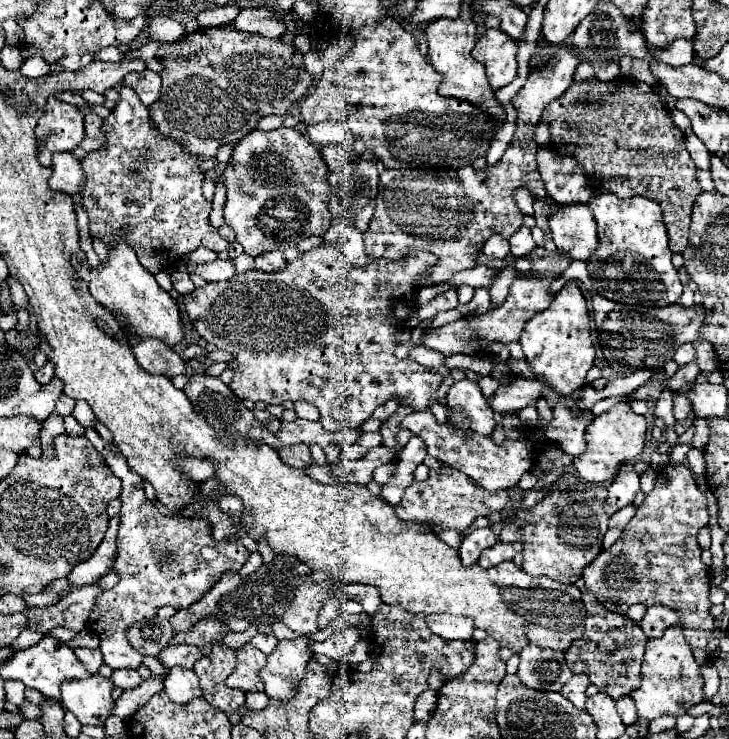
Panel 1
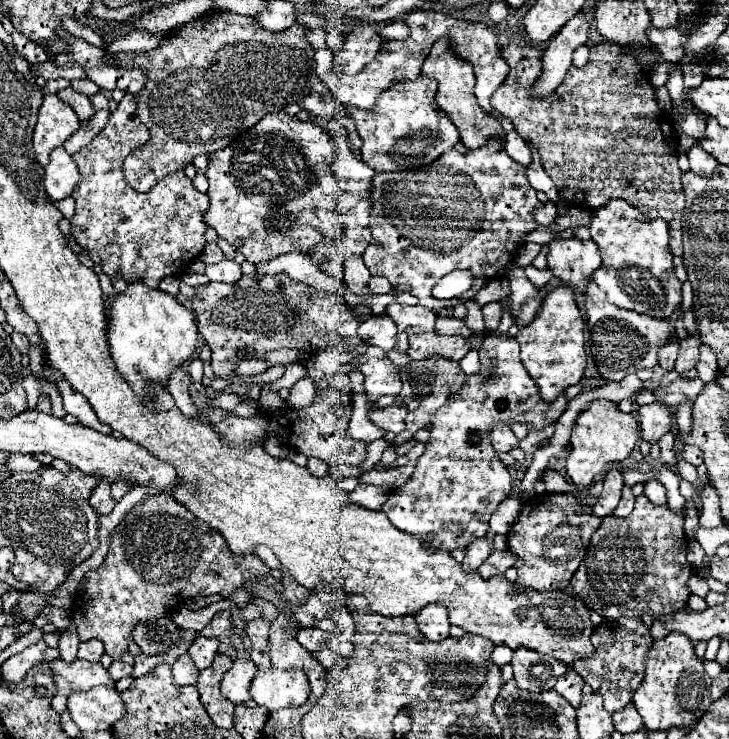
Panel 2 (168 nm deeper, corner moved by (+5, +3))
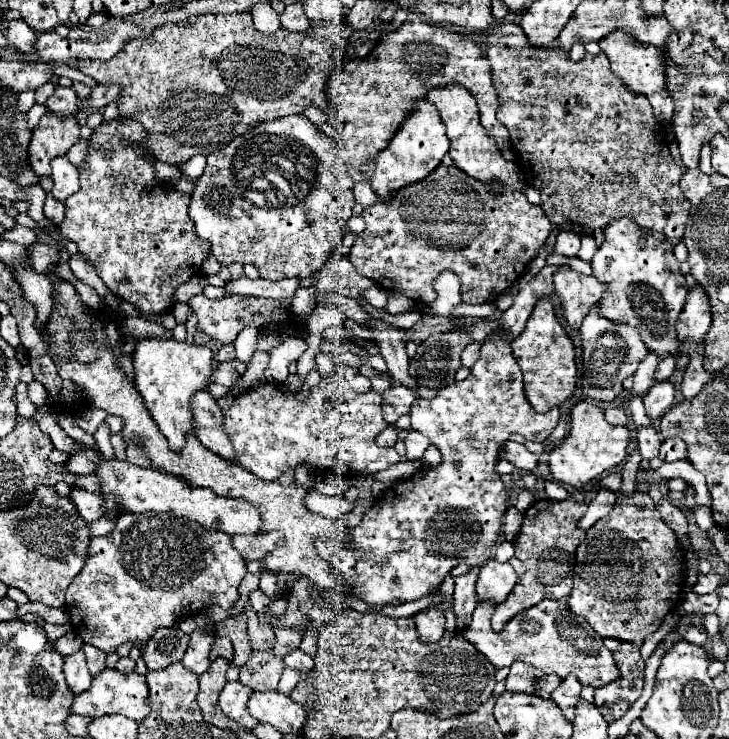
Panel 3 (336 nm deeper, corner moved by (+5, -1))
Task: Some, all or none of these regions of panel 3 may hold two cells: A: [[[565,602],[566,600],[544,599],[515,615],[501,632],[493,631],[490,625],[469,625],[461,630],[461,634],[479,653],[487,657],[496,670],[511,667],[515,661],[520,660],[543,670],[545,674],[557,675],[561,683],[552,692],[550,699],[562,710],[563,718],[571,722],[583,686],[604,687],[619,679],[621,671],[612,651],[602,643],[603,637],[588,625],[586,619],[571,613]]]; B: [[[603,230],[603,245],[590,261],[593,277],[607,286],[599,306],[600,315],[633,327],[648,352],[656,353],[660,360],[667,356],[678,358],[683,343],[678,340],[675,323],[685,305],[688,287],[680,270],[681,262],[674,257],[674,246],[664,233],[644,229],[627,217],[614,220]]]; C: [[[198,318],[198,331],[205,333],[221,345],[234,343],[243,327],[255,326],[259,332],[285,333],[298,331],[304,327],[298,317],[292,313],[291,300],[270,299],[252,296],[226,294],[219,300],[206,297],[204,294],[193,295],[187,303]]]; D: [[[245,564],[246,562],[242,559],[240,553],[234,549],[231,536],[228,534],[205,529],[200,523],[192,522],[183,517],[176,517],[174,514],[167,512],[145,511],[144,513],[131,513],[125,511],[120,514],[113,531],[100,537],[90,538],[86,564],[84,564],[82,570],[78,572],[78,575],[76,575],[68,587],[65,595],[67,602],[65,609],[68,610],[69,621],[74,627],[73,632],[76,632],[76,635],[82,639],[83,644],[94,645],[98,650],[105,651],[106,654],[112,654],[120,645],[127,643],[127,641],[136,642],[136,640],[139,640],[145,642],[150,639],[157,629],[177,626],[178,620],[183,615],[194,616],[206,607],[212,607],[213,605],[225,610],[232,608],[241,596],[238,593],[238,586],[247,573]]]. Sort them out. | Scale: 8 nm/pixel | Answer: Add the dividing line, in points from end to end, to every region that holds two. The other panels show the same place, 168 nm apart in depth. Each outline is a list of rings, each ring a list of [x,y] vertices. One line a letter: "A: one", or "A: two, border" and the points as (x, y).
A: two, border (561, 680), (571, 673), (583, 685)
B: one
C: one
D: one

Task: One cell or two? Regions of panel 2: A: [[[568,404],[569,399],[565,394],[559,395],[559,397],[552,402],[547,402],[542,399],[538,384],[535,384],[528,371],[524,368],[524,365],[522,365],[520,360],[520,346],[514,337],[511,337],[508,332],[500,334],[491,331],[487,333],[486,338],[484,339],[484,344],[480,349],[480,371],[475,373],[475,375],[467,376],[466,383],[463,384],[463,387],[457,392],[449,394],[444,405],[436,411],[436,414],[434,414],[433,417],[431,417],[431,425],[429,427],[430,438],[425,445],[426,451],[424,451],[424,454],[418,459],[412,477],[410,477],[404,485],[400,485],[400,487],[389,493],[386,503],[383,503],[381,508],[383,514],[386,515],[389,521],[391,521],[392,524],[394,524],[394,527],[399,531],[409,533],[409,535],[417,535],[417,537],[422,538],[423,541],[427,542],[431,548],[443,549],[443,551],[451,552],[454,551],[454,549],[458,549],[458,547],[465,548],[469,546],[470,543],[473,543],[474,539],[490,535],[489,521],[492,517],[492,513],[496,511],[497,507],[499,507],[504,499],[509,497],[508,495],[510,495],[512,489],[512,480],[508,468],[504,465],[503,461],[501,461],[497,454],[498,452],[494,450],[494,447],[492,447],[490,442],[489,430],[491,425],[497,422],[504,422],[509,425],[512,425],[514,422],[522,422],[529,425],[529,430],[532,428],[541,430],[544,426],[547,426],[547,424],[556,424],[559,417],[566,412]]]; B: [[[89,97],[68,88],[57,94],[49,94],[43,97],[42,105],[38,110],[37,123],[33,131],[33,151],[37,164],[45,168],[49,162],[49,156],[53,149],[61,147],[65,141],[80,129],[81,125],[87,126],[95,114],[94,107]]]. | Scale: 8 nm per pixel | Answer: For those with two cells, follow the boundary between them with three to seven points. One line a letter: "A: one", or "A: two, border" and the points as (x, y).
A: one
B: two, border (57, 94), (71, 108), (81, 124)

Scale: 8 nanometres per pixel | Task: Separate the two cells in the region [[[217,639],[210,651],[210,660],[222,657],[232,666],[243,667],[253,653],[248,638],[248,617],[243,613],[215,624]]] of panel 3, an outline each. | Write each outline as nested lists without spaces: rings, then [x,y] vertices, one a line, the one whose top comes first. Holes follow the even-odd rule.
[[[243,613],[228,617],[223,621],[215,624],[217,638],[226,637],[234,648],[234,655],[230,664],[236,667],[243,667],[253,653],[250,647],[250,639],[248,638],[248,617]]]
[[[219,637],[215,639],[213,649],[210,651],[210,660],[222,657],[226,661],[231,662],[234,655],[234,648],[230,639]]]

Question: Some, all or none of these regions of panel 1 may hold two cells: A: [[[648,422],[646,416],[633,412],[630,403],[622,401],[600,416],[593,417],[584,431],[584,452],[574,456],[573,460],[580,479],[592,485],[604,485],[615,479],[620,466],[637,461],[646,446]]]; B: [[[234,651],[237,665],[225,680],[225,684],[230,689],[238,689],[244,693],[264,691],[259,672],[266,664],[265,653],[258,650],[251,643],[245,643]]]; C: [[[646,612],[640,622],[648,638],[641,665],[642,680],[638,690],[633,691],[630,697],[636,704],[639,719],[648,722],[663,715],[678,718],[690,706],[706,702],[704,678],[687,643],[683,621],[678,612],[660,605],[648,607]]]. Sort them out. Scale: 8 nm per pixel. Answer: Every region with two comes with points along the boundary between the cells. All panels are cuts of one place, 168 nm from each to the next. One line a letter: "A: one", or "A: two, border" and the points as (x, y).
A: one
B: one
C: two, border (682, 628), (678, 625), (673, 625), (658, 637), (650, 637), (648, 639)

